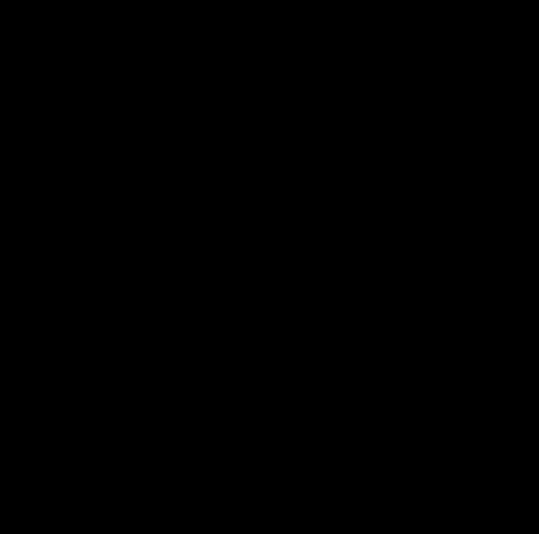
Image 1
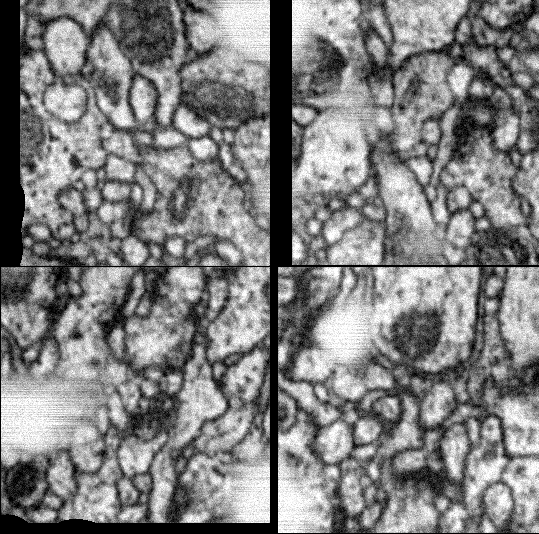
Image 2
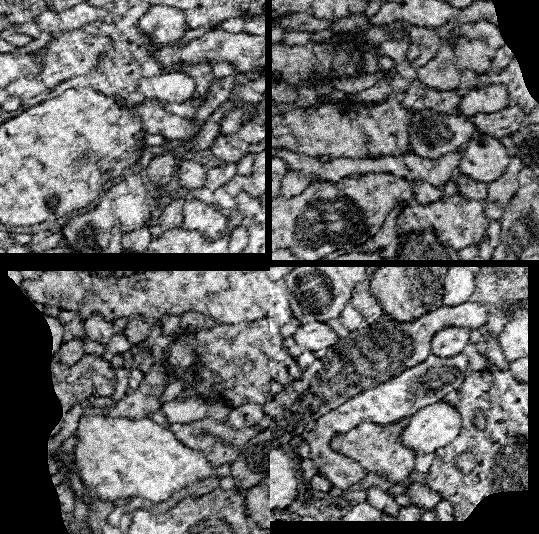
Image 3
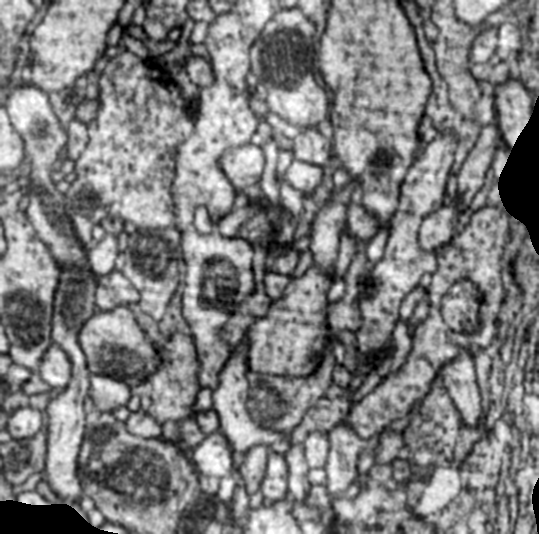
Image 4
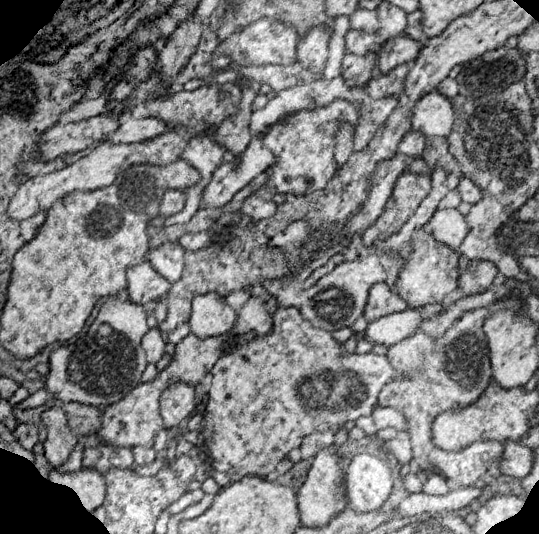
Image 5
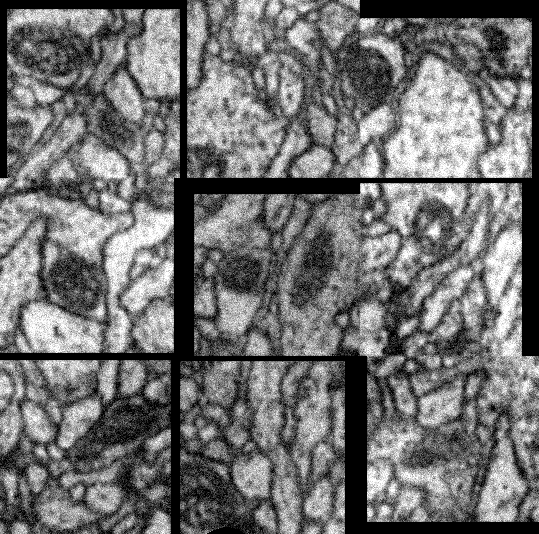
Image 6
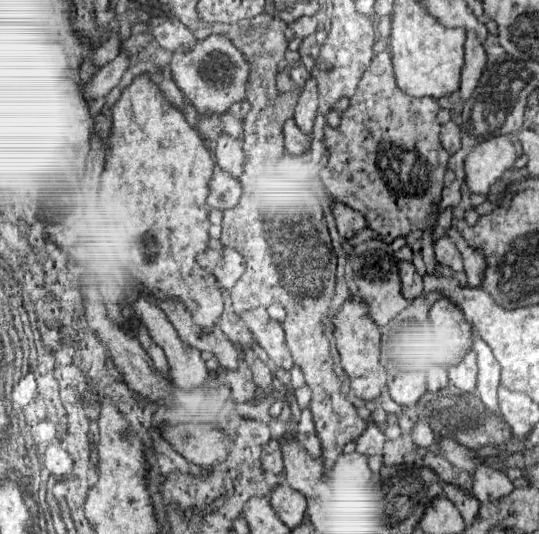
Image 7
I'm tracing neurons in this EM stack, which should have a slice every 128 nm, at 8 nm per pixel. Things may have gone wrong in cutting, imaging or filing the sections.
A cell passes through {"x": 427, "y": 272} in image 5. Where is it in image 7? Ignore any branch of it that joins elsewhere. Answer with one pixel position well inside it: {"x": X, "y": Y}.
{"x": 452, "y": 336}

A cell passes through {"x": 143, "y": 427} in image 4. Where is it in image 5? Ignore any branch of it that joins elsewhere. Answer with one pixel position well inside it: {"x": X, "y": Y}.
{"x": 470, "y": 192}

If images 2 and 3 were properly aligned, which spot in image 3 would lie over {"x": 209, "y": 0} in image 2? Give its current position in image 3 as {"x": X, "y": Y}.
{"x": 333, "y": 306}

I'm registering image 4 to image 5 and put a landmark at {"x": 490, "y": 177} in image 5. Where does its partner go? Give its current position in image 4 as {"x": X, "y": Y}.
{"x": 120, "y": 452}

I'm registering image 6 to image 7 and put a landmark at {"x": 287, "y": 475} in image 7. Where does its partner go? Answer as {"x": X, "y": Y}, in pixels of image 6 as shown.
{"x": 309, "y": 469}

